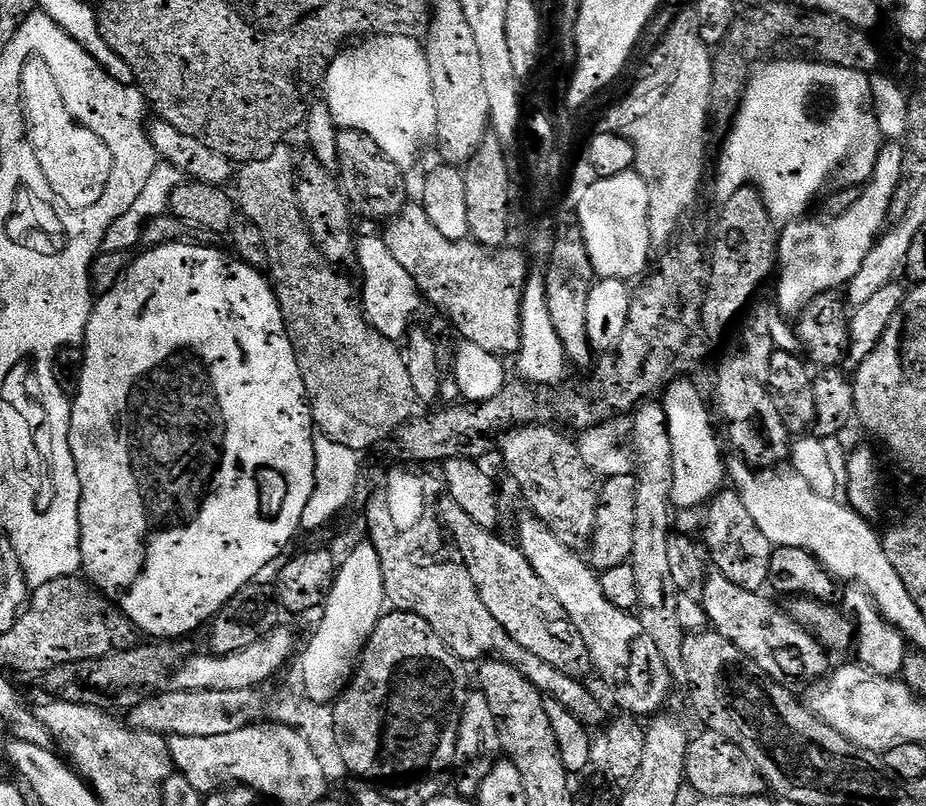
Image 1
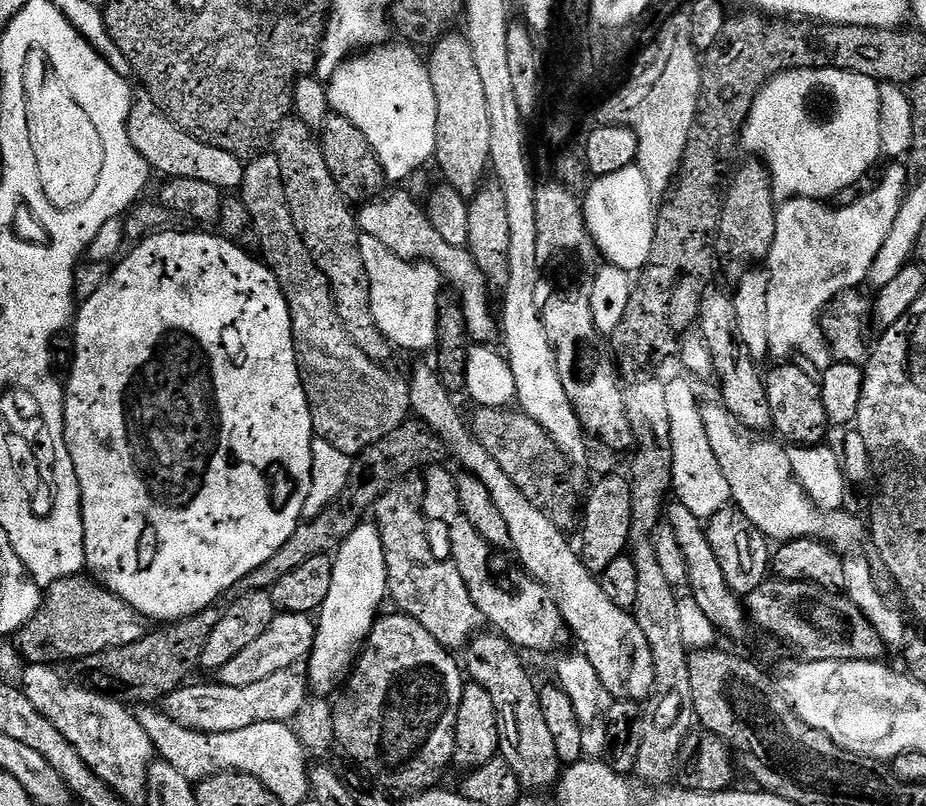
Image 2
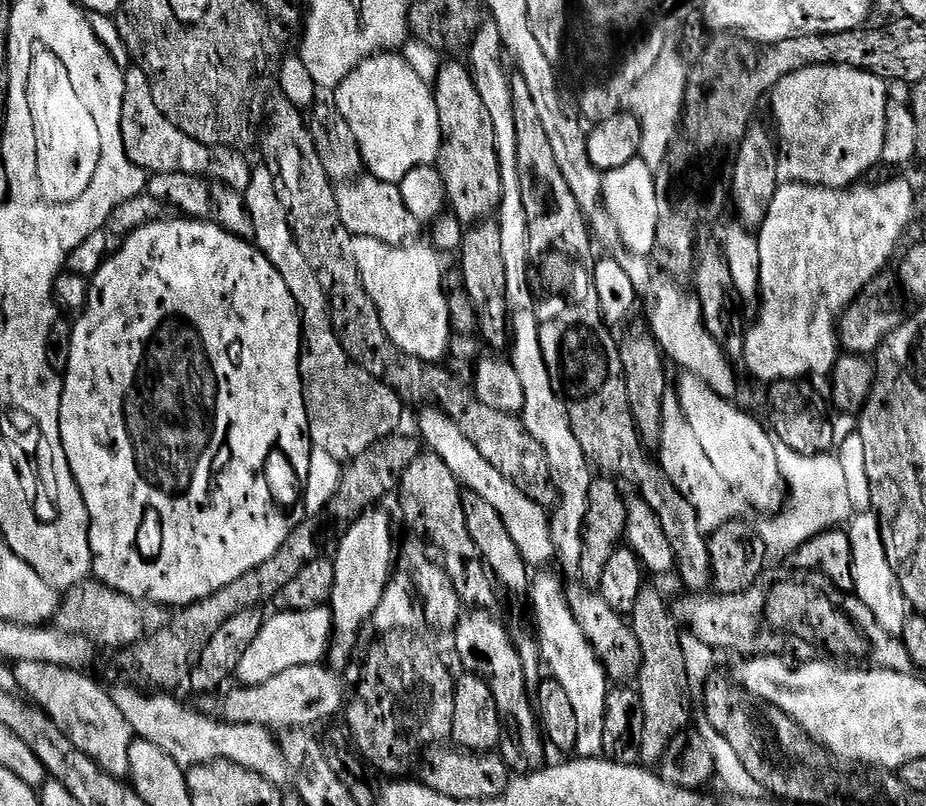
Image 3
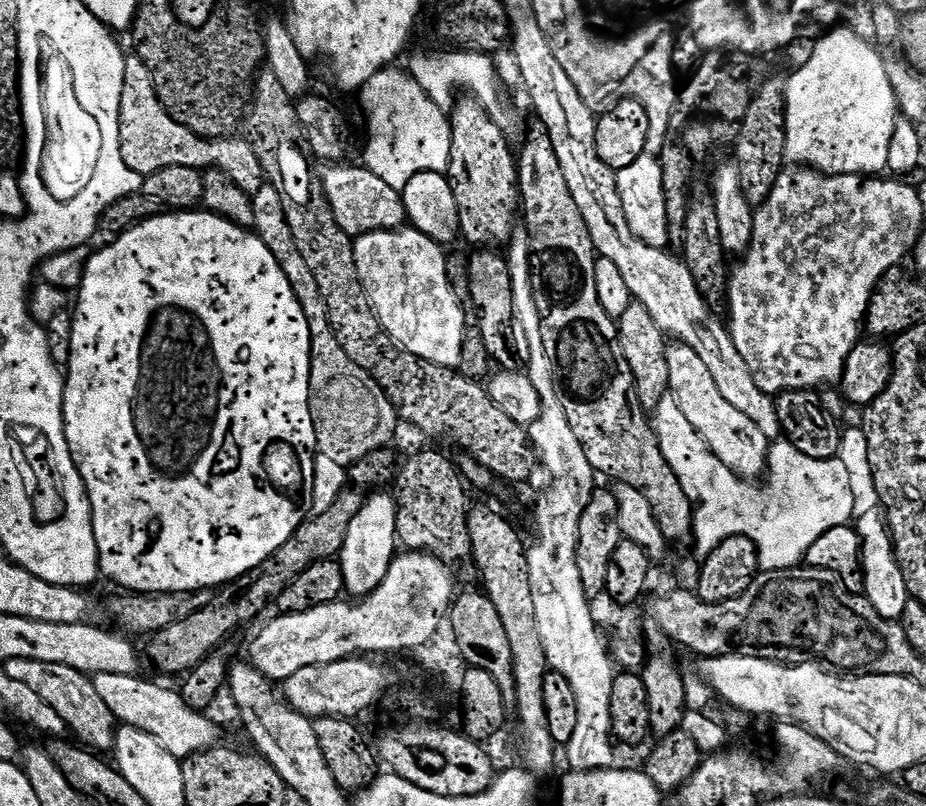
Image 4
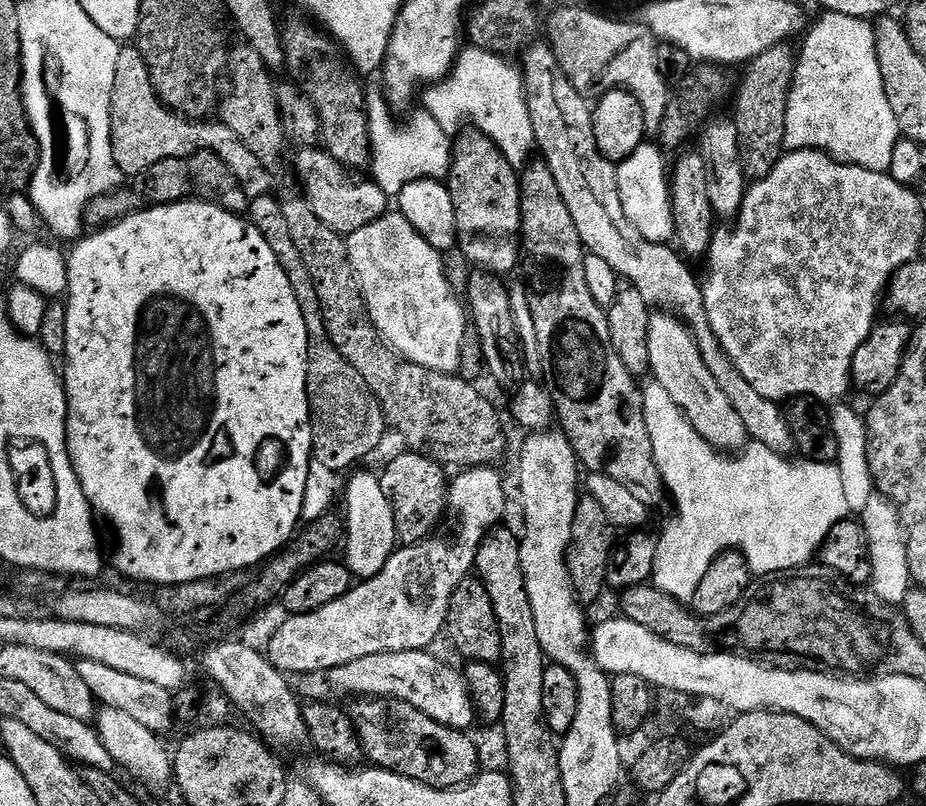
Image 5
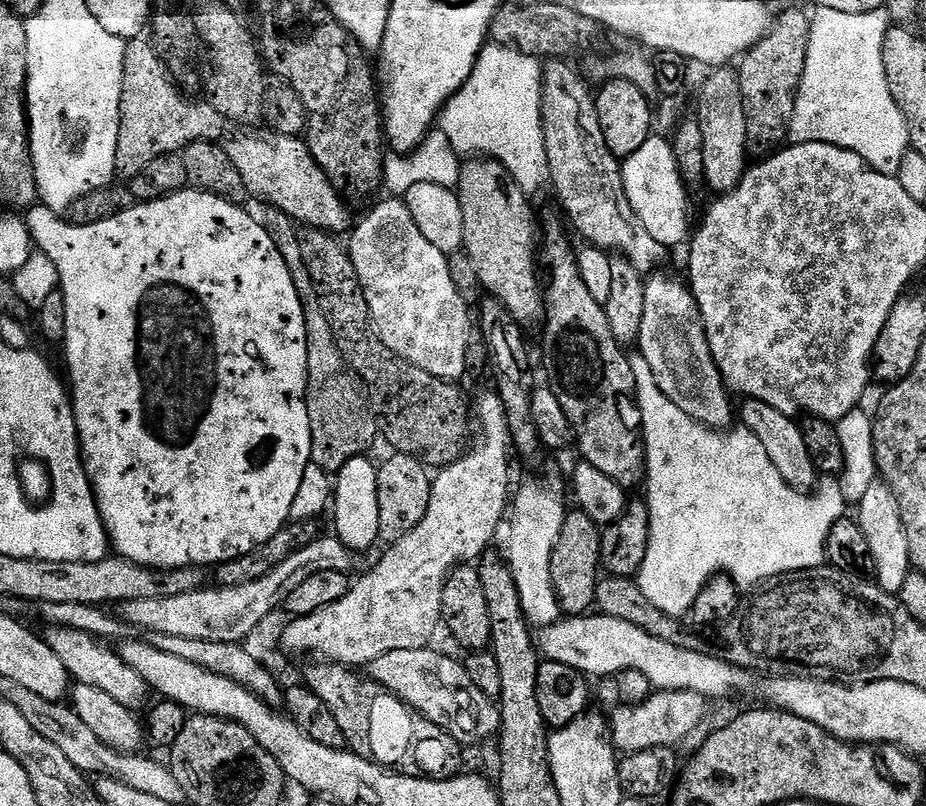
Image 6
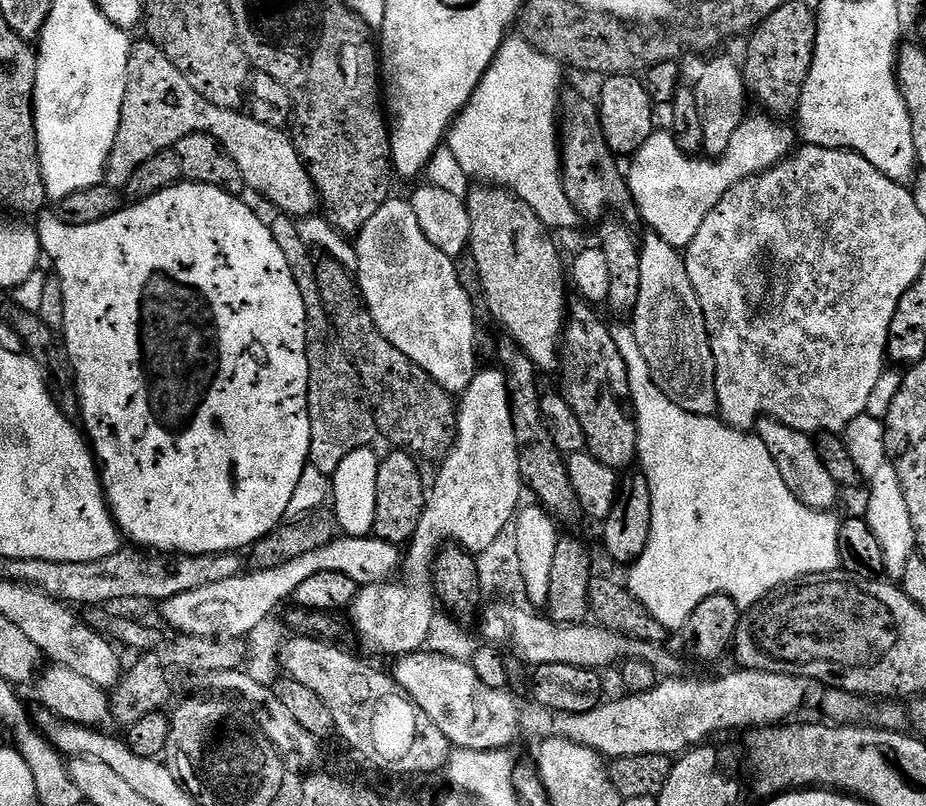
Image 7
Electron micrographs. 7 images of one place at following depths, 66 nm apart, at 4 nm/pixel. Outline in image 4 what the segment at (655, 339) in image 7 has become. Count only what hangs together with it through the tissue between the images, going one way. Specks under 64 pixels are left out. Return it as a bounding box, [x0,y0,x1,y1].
[666,343,770,478]

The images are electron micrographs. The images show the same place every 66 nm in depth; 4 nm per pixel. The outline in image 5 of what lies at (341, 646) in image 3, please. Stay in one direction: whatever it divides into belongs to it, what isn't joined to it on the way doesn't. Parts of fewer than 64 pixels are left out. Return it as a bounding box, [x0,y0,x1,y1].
[342,471,398,580]

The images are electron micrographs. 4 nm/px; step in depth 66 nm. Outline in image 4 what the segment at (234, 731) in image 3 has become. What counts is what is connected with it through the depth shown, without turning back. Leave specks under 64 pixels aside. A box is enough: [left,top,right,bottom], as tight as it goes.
[93,673,221,760]

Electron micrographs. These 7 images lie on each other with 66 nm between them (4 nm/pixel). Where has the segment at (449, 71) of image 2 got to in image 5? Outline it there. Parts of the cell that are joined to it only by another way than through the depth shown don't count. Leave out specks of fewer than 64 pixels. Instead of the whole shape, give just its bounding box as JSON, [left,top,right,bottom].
[446,130,522,277]

